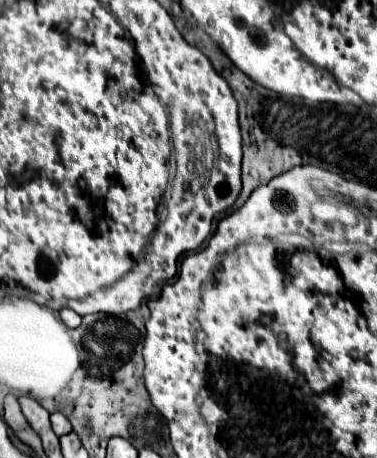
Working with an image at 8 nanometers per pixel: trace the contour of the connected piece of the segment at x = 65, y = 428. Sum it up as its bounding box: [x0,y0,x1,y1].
[51,411,71,437]

